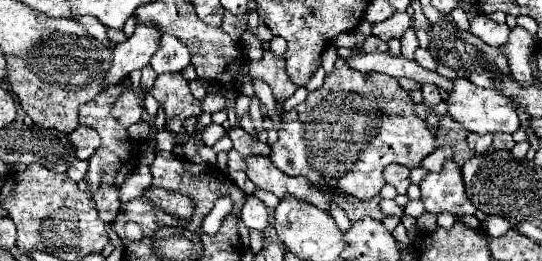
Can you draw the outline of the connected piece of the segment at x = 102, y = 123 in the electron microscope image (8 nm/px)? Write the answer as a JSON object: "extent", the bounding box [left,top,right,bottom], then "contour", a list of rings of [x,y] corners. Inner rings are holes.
{"extent":[78,85,140,223],"contour":[[[112,85],[104,91],[100,91],[94,99],[90,99],[88,103],[84,103],[78,111],[78,121],[86,127],[92,127],[100,139],[102,145],[94,151],[94,155],[88,159],[88,171],[84,175],[84,181],[88,183],[90,195],[96,203],[96,211],[98,211],[99,218],[104,223],[112,223],[118,209],[120,209],[120,187],[126,181],[126,175],[130,175],[136,167],[138,167],[138,155],[140,155],[140,145],[136,141],[130,139],[128,129],[120,127],[120,123],[116,123],[116,119],[112,117],[110,109],[112,103],[116,103],[116,99],[120,97],[120,85]],[[128,141],[128,145],[126,145]]]}

